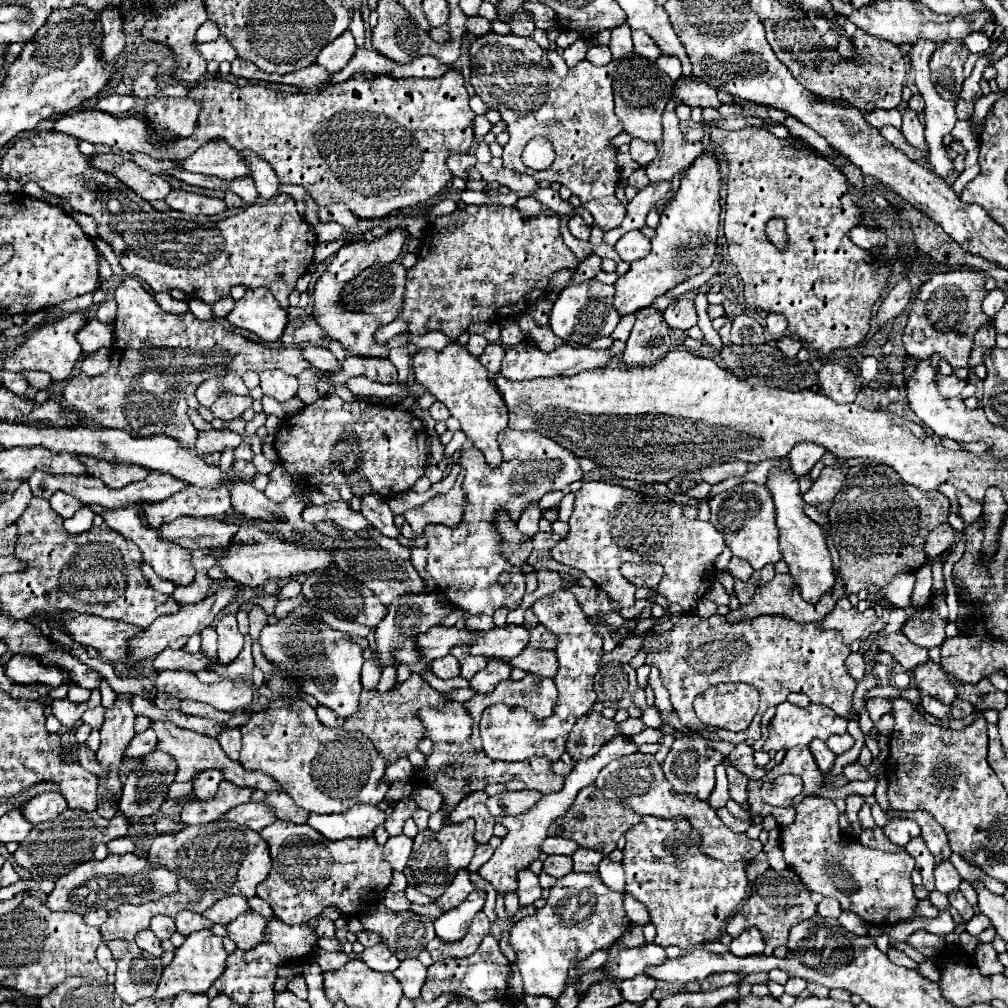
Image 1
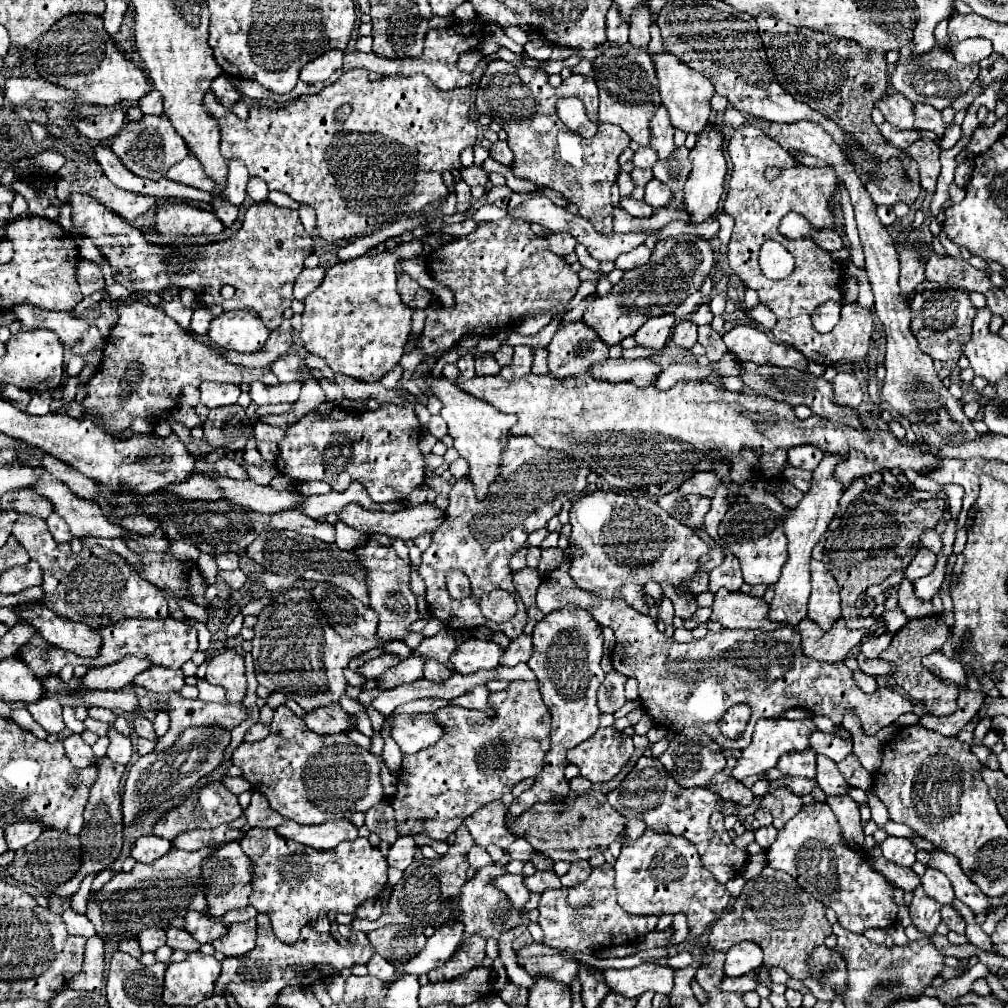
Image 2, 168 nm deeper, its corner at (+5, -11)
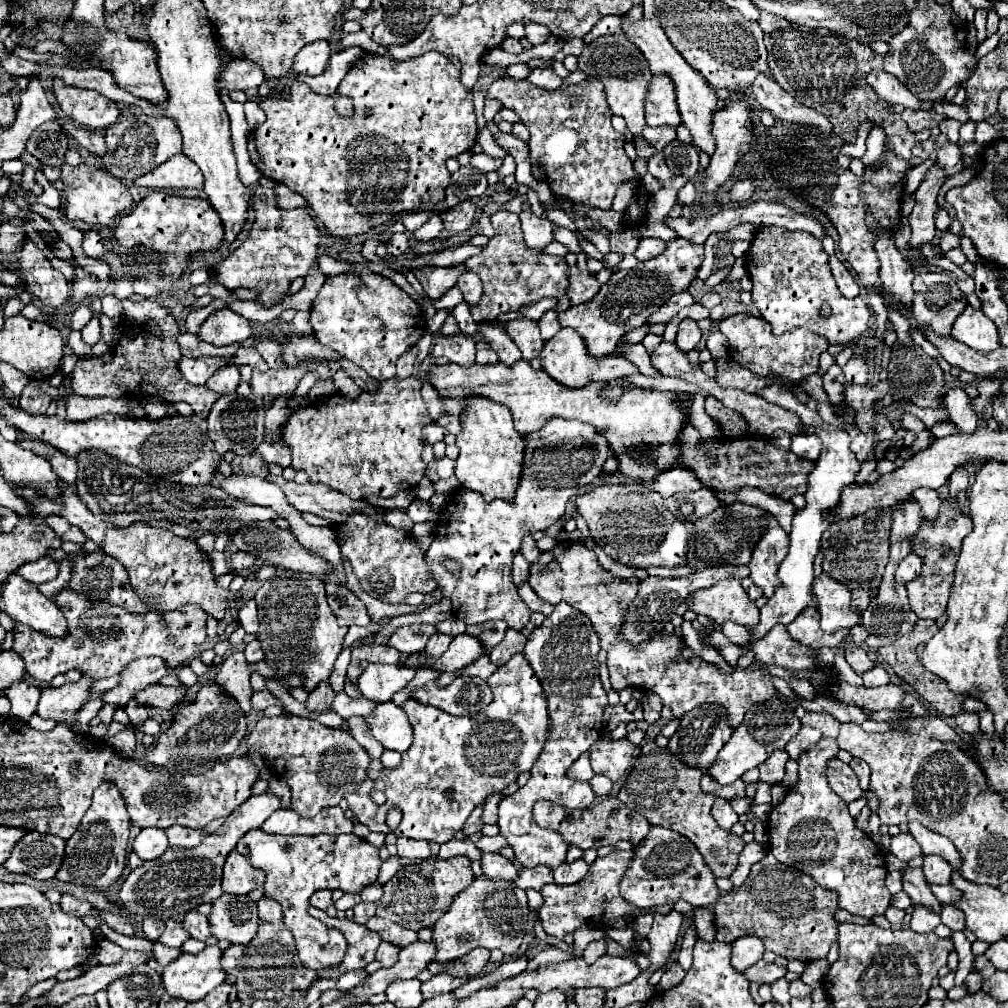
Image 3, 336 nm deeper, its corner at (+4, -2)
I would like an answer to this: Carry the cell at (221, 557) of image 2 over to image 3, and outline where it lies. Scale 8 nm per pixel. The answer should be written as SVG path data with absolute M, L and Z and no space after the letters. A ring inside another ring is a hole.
M235 552L229 560L229 568L235 570L235 572L243 572L245 568L251 568L253 562L255 562L255 558L249 556L247 552Z

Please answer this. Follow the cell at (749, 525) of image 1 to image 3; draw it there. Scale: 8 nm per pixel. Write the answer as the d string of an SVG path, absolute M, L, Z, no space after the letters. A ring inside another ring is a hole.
M767 514L765 520L769 528L759 540L757 548L753 550L749 570L751 570L753 582L763 590L763 596L769 598L775 592L775 588L781 584L777 578L777 570L779 570L779 564L787 556L789 536L785 534L785 530L777 524L777 520L771 514Z

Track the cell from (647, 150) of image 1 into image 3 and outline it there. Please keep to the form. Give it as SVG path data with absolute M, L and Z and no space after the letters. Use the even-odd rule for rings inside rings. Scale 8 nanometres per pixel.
M645 126L643 128L643 138L661 152L669 142L673 142L677 138L677 128L675 126L659 126L659 128Z

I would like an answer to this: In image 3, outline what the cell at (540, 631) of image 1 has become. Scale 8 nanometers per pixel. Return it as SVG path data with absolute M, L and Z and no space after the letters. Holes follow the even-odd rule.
M507 630L505 632L505 638L489 652L489 658L495 666L503 666L513 654L517 652L523 652L523 646L525 646L527 638L519 632L519 630Z

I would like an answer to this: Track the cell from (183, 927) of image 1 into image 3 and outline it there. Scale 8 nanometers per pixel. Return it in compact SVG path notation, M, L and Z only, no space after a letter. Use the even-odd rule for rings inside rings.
M167 920L167 926L165 926L165 932L161 934L159 942L165 944L165 946L171 946L171 948L181 948L181 944L189 938L187 930L183 928L181 922L177 920Z

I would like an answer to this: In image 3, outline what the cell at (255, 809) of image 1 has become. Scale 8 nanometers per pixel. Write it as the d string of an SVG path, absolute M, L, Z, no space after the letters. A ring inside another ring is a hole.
M171 826L171 828L165 830L165 834L169 838L169 846L177 846L177 848L185 848L185 846L193 848L205 836L203 830L199 830L199 828L191 830L191 828L185 828L185 826Z

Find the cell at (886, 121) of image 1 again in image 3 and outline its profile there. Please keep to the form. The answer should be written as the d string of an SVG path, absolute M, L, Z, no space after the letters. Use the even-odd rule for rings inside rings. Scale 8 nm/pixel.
M905 110L903 112L903 120L907 122L909 130L911 132L921 132L925 128L935 128L939 126L943 118L943 114L937 114L937 112L923 112L923 110Z

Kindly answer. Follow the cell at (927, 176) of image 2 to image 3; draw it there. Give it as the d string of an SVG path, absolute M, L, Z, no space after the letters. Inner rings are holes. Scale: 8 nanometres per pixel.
M939 136L939 140L937 140L937 142L941 144L937 164L939 164L939 166L941 166L949 176L953 176L953 174L961 172L961 170L965 168L965 164L963 164L963 154L961 154L959 144L947 142L947 138L945 138L945 136Z

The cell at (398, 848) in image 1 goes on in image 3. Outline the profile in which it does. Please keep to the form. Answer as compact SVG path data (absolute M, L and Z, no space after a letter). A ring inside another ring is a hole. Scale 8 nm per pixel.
M397 838L397 848L399 848L399 856L405 858L429 858L429 842L423 840L413 840L413 838Z

